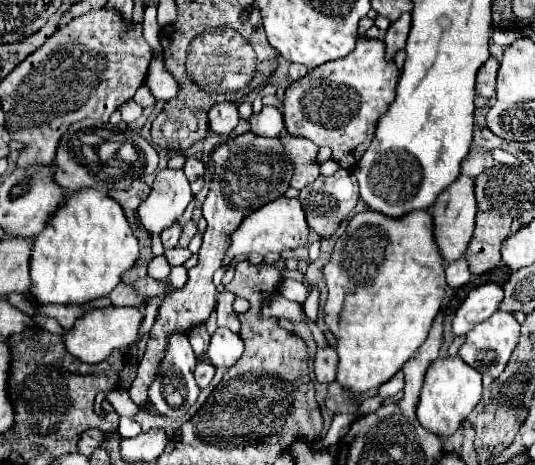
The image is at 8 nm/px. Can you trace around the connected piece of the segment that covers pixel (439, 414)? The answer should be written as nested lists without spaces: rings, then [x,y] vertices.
[[[446,356],[432,362],[424,376],[424,384],[420,390],[420,400],[416,406],[416,414],[422,426],[436,434],[438,438],[448,438],[456,432],[458,424],[474,410],[474,406],[482,398],[482,374],[472,366],[466,366],[458,356]]]

